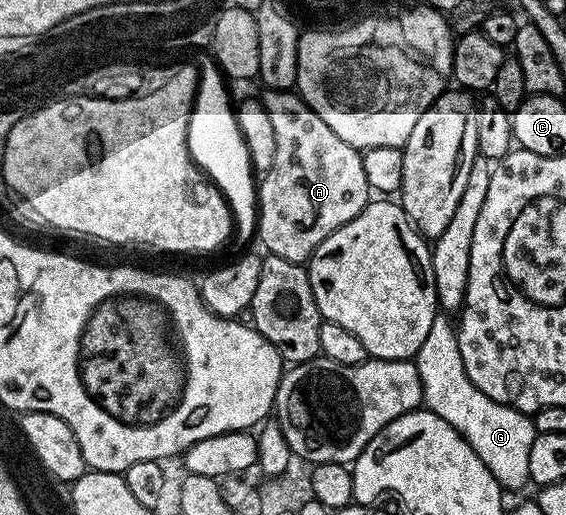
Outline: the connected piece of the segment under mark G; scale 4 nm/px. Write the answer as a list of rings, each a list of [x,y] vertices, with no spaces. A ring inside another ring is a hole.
[[[446,314],[435,316],[432,322],[432,330],[428,330],[428,338],[424,338],[424,346],[420,346],[416,363],[420,382],[422,383],[422,399],[425,407],[431,412],[435,412],[448,426],[452,426],[472,446],[474,453],[488,466],[491,474],[497,478],[503,489],[527,487],[530,475],[528,474],[528,453],[532,450],[532,442],[535,438],[534,421],[527,413],[517,412],[515,408],[504,406],[488,394],[481,392],[468,378],[464,370],[464,358],[460,358],[460,346],[458,345],[458,333],[455,325],[450,324],[451,317]]]

